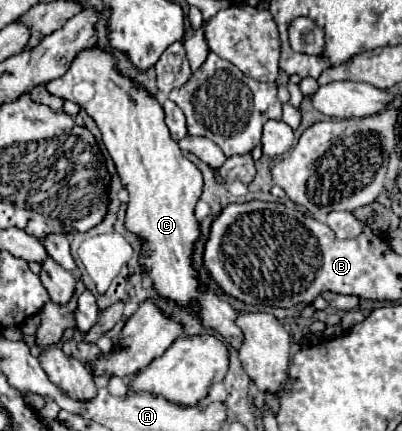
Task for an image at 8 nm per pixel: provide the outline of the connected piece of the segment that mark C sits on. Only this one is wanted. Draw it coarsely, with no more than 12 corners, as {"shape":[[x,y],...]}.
{"shape":[[79,52],[45,88],[101,130],[157,294],[239,350],[193,266],[203,176],[161,104]]}

